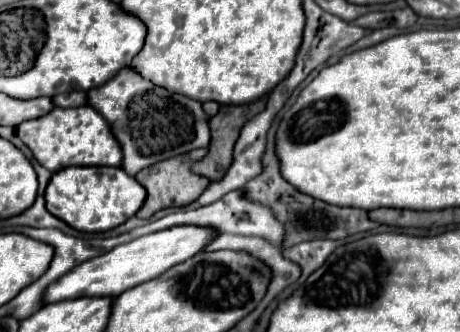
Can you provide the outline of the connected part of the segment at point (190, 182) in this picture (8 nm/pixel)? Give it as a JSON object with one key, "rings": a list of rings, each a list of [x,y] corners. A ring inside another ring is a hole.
{"rings":[[[197,149],[197,151],[189,151],[185,155],[175,155],[173,159],[165,159],[161,163],[155,163],[153,167],[145,167],[145,171],[139,171],[139,175],[135,177],[145,189],[147,189],[147,199],[143,203],[143,207],[137,211],[139,219],[149,219],[153,213],[157,213],[159,209],[167,209],[167,207],[185,207],[189,203],[193,203],[209,185],[209,179],[195,175],[191,171],[191,165],[195,161],[199,161],[203,155],[207,153],[207,149]]]}

